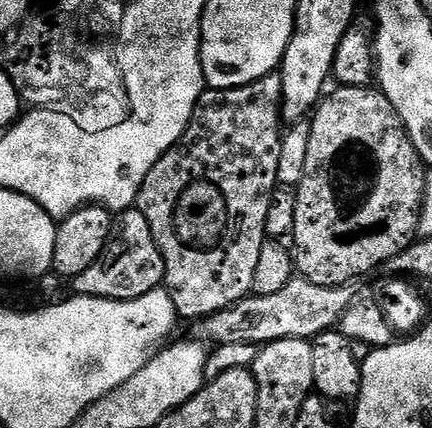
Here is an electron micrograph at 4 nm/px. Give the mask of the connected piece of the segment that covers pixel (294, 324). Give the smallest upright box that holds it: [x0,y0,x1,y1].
[194,278,356,345]

